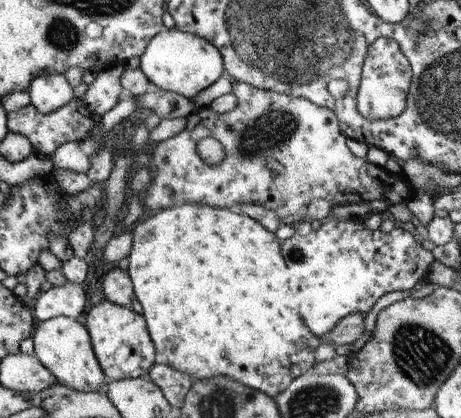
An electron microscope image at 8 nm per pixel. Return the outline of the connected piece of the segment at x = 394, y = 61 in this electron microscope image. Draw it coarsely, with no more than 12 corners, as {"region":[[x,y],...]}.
{"region":[[392,38],[366,53],[356,109],[366,120],[408,106],[410,62]]}

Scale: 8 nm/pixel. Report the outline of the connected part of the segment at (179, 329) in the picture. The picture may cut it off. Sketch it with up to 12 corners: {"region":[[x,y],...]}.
{"region":[[207,204],[136,223],[155,352],[275,399],[316,363],[281,240]]}

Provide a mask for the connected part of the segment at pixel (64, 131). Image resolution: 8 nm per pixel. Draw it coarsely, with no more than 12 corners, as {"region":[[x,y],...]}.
{"region":[[74,98],[48,114],[32,104],[7,113],[34,153],[90,137],[97,117]]}

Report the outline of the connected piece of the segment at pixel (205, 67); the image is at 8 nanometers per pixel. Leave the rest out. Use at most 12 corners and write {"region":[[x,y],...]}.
{"region":[[176,28],[140,60],[151,87],[190,100],[226,74],[216,46]]}

